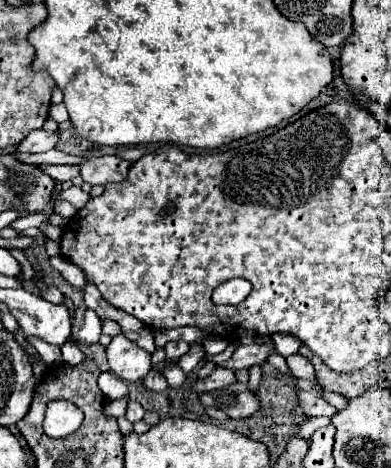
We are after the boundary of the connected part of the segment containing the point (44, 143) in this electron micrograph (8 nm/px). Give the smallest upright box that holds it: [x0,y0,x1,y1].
[19,130,59,152]

